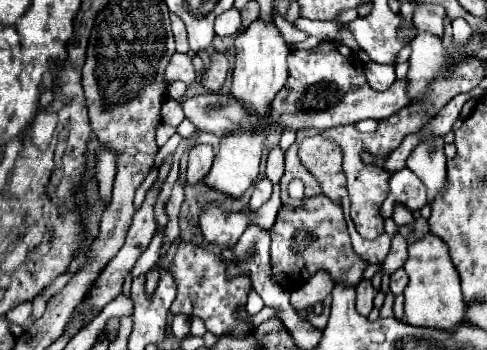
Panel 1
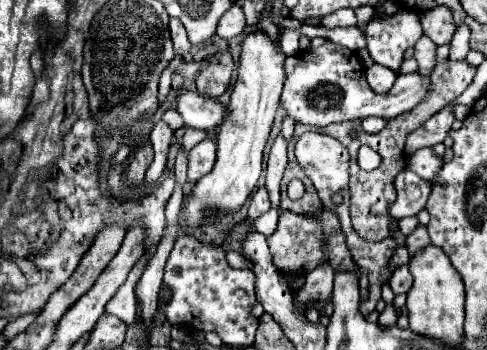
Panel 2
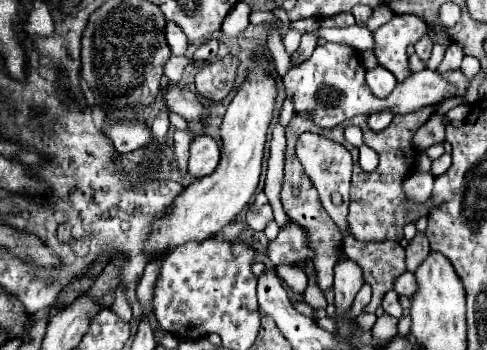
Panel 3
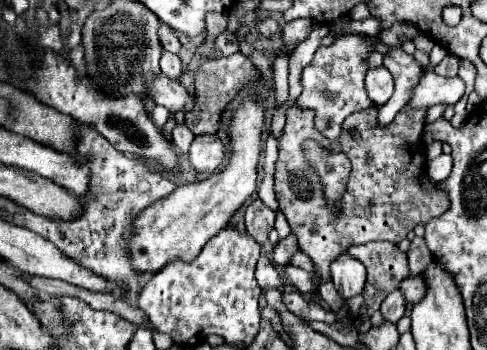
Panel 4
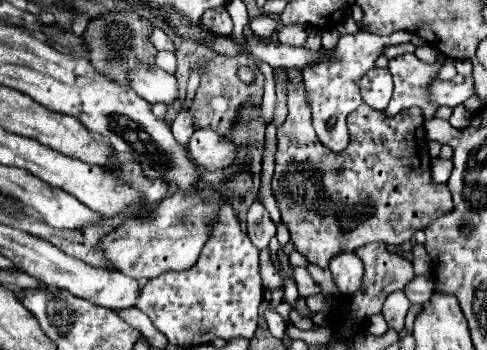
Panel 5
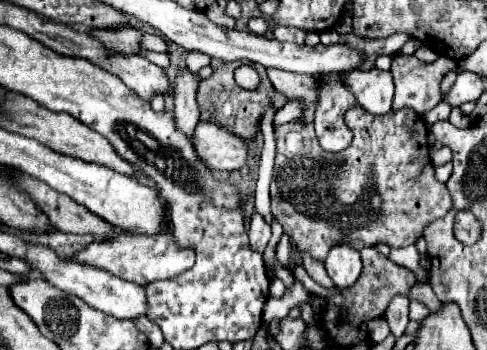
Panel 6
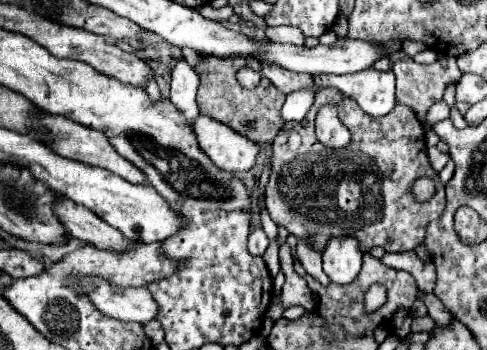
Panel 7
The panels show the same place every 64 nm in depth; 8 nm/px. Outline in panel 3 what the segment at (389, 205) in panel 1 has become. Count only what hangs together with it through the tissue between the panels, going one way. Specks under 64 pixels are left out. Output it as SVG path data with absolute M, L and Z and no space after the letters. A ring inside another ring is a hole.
M410 172L402 180L402 190L404 190L404 196L410 204L424 204L426 198L430 198L430 194L432 194L432 184L434 184L432 174Z

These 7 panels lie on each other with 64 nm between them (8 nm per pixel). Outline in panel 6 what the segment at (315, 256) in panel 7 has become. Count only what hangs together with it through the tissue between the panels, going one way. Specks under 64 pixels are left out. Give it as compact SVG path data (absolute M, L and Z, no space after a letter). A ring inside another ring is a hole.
M302 254L302 260L304 260L304 264L302 264L302 266L306 268L306 272L312 276L312 279L315 282L326 288L334 286L334 283L328 276L326 268L322 262L318 262L318 260L310 260L310 256L308 256L308 254Z

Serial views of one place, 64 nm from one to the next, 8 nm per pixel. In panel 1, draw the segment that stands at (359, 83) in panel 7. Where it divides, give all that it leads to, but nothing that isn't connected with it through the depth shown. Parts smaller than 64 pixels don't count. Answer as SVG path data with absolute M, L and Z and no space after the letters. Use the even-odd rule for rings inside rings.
M368 62L366 68L364 68L364 72L366 72L366 78L368 78L368 84L370 84L374 90L378 90L378 92L388 90L388 88L394 84L394 80L396 80L396 76L394 76L394 66L390 66L390 64Z

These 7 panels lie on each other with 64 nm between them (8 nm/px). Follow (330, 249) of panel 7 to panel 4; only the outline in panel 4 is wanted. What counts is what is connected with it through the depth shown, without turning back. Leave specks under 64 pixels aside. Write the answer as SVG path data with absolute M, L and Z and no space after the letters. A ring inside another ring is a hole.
M342 254L332 262L332 282L344 300L362 292L364 280L366 280L366 268L360 260Z

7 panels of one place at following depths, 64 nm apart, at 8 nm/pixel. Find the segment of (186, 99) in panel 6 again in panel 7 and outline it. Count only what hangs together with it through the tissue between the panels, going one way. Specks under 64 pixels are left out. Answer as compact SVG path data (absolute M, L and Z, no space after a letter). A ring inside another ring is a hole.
M180 58L172 70L170 100L182 112L182 116L188 120L190 126L200 116L198 104L196 104L196 90L198 90L199 84L198 72L194 68L190 68L184 58Z

